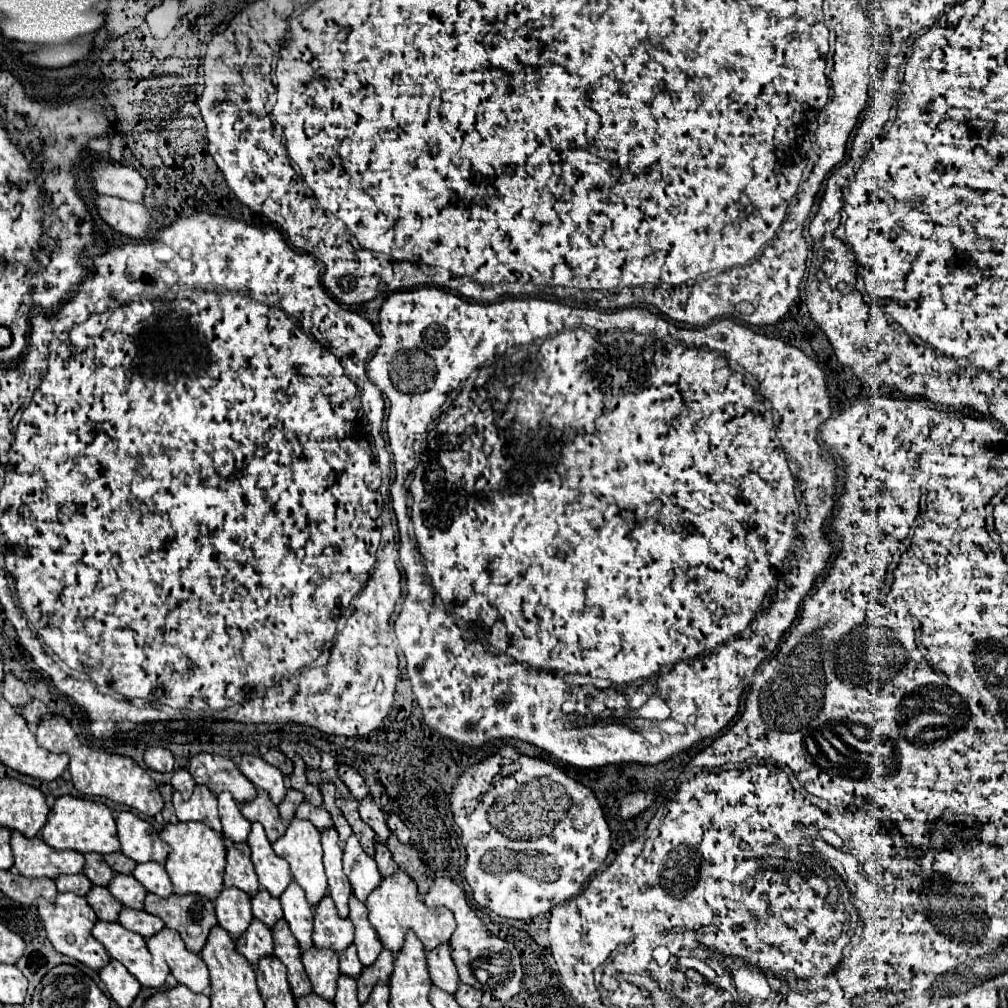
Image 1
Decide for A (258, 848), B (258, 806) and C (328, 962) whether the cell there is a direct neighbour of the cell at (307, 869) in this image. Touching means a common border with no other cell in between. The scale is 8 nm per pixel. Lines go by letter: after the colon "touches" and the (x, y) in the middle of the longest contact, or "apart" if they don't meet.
A: touches (283, 859)
B: touches (281, 835)
C: apart

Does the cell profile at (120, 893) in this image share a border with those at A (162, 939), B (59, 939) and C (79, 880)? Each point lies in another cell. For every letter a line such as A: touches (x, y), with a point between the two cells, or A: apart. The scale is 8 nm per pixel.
A: apart
B: apart
C: apart

